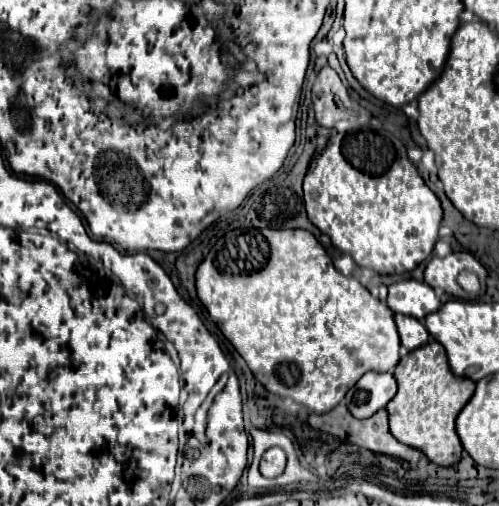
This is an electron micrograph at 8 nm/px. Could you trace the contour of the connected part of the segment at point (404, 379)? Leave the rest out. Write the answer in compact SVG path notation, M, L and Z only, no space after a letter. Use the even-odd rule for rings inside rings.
M430 339L430 343L426 343L424 347L414 349L406 357L402 357L396 365L394 377L398 381L398 393L386 405L394 437L398 441L404 441L404 445L420 449L430 461L440 467L458 463L462 445L454 429L454 421L466 401L472 397L476 383L466 377L456 377L450 371L446 351L436 339Z

